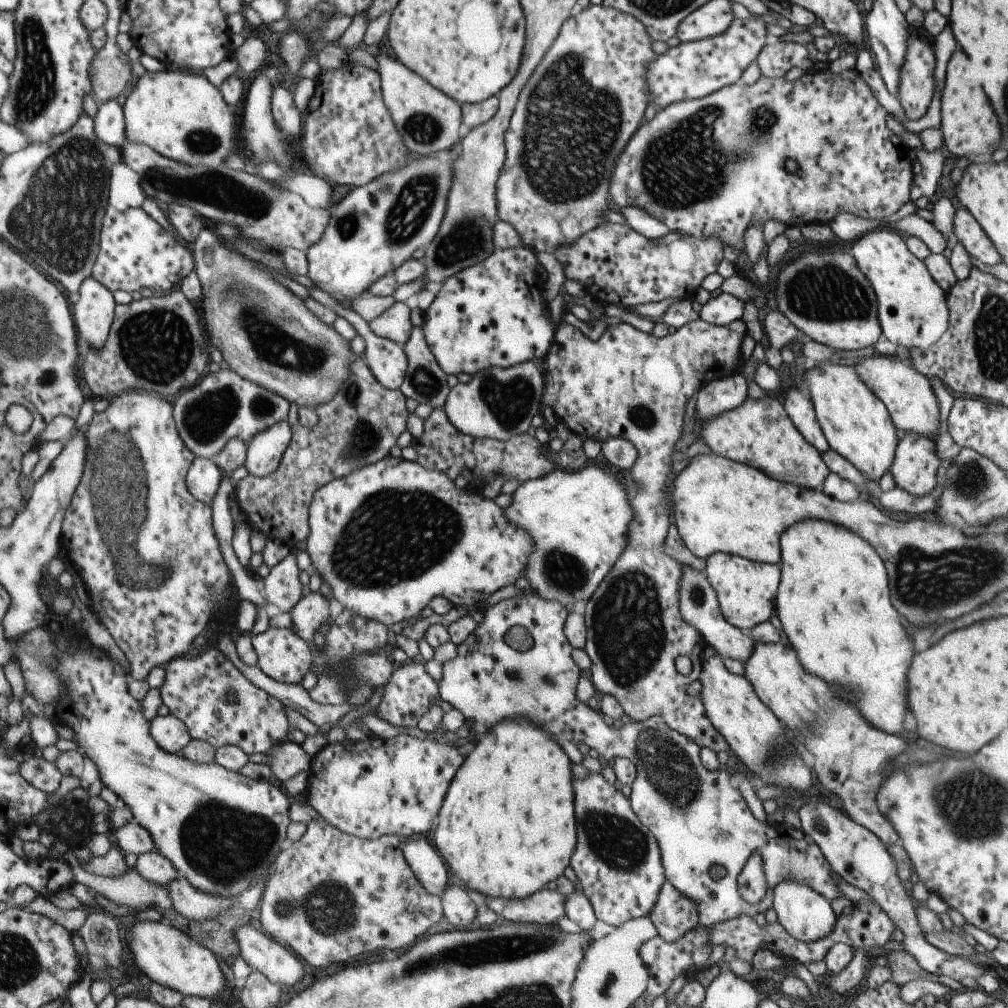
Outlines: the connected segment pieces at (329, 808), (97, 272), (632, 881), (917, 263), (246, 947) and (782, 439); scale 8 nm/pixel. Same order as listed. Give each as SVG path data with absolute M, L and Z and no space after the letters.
M397 734L390 738L373 735L367 736L364 742L345 740L341 743L327 743L324 747L327 758L321 758L321 751L310 756L307 787L304 788L307 806L311 806L339 832L365 840L386 834L406 837L427 832L433 817L437 815L453 774L464 759L457 753L456 747L449 746L442 740L421 740L409 734Z
M109 204L105 208L102 225L98 235L98 249L90 276L93 280L102 284L107 290L125 290L125 292L137 292L141 290L145 294L151 294L155 290L167 293L177 288L179 282L194 270L192 251L177 237L165 232L161 226L151 219L141 207L131 207L117 212Z
M590 772L585 778L573 780L571 784L575 802L573 806L575 806L577 842L569 866L581 886L581 892L591 904L596 920L602 920L608 926L617 928L627 920L648 916L665 880L655 838L637 820L633 810L629 808L629 799L625 798L621 791L615 790L609 782L605 782L601 773Z
M876 228L854 238L849 254L875 294L881 335L896 346L925 350L937 343L947 330L946 293L929 276L923 261L909 252L903 237L893 229Z
M249 924L235 930L239 956L252 969L266 976L272 983L293 986L303 974L302 961L271 937Z
M745 398L737 408L721 412L717 418L711 418L707 422L701 420L697 423L695 432L695 436L701 439L711 453L752 466L779 482L821 491L821 484L829 474L828 468L821 460L820 452L797 432L785 414L783 405L775 398Z

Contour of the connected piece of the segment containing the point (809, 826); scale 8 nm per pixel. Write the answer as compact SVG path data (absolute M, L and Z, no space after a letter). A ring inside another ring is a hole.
M809 800L797 810L797 814L799 814L802 832L817 845L833 872L847 884L863 890L865 894L869 894L873 898L873 902L893 922L894 928L897 928L903 935L901 942L903 951L912 956L925 972L947 976L955 982L959 982L963 978L973 978L976 981L979 976L985 974L985 970L981 966L976 966L967 958L951 956L933 947L923 938L923 931L916 922L916 907L911 903L909 896L905 895L903 884L897 877L895 862L877 836L851 820L839 808L829 806L825 802Z

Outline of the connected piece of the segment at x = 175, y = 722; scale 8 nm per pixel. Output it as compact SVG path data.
M157 716L150 721L149 736L163 752L181 753L182 748L190 741L191 736L185 725L175 716Z

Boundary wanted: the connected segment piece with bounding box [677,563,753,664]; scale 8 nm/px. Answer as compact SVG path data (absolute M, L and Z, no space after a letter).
M680 563L679 566L681 566L681 580L679 580L679 590L677 592L679 592L679 616L681 616L681 620L685 624L693 626L701 634L703 642L711 646L720 659L728 658L745 664L749 660L751 652L753 652L753 641L749 633L731 626L723 618L715 593L712 586L707 582L703 571L699 572L691 566L683 566Z

